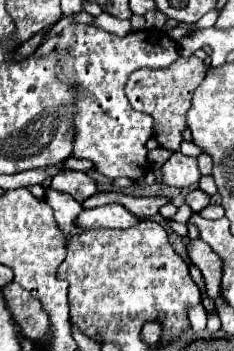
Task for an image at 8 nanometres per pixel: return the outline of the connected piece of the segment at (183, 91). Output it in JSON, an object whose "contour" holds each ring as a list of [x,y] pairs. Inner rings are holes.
{"contour":[[[180,56],[176,62],[172,62],[172,66],[166,66],[164,70],[140,68],[130,74],[130,78],[126,82],[126,96],[138,112],[146,112],[148,116],[154,118],[152,136],[158,140],[158,144],[162,148],[172,150],[172,152],[180,150],[182,132],[186,128],[186,112],[190,110],[192,94],[194,94],[196,86],[200,86],[200,82],[204,80],[206,72],[208,72],[208,68],[204,66],[204,62],[200,58]]]}

